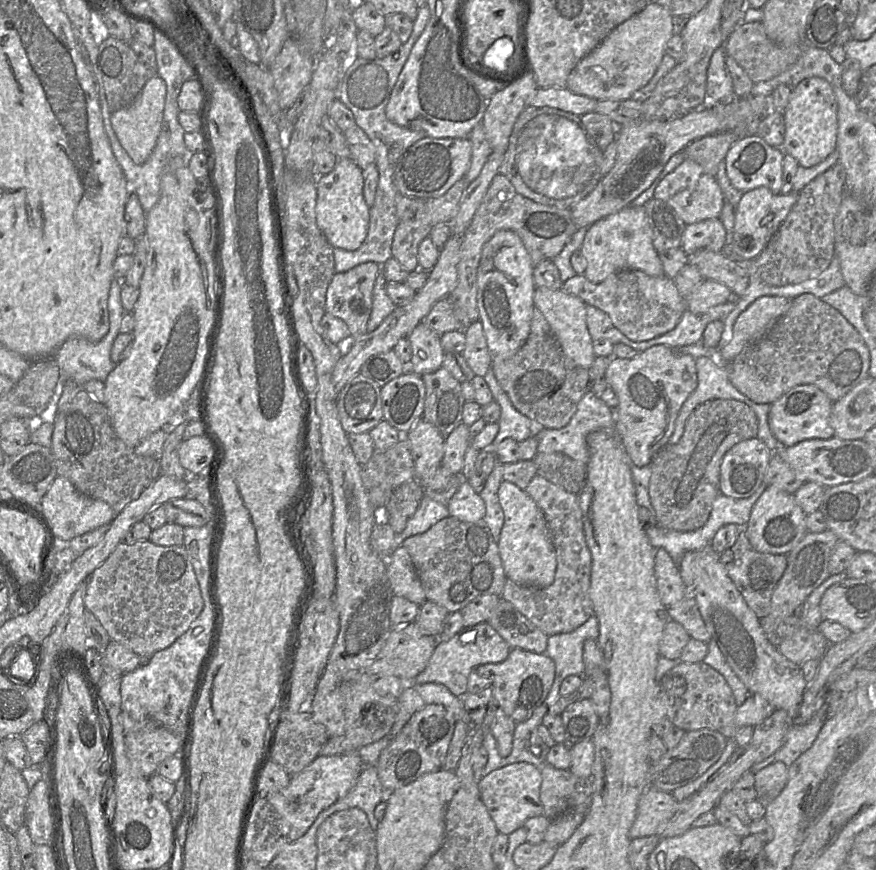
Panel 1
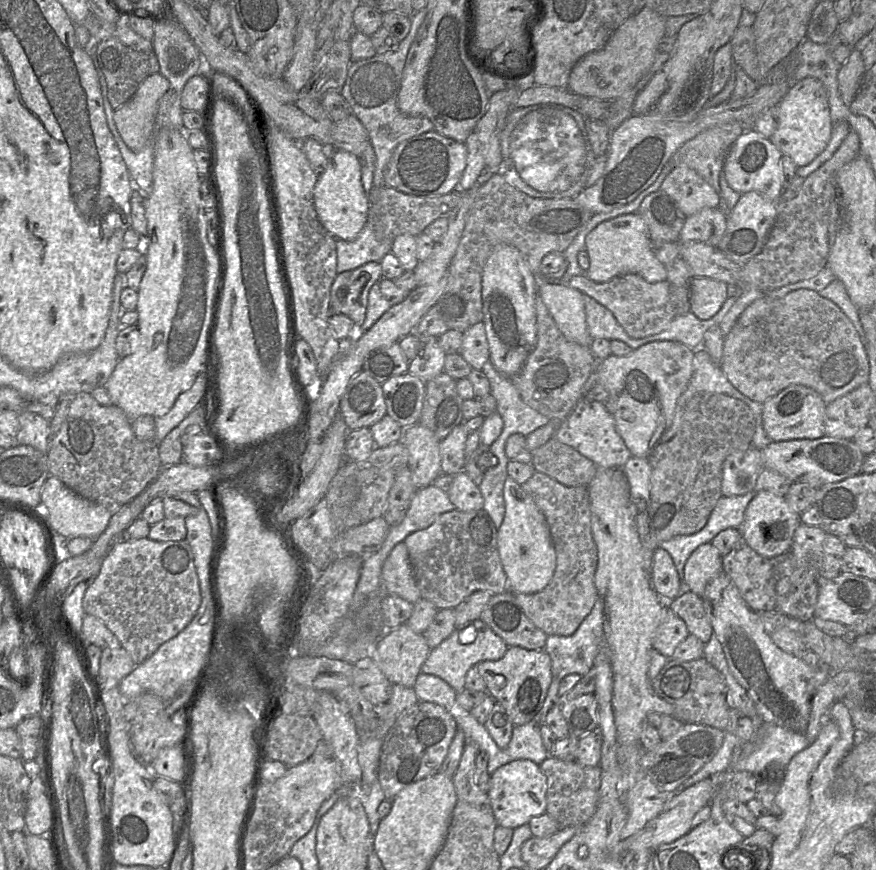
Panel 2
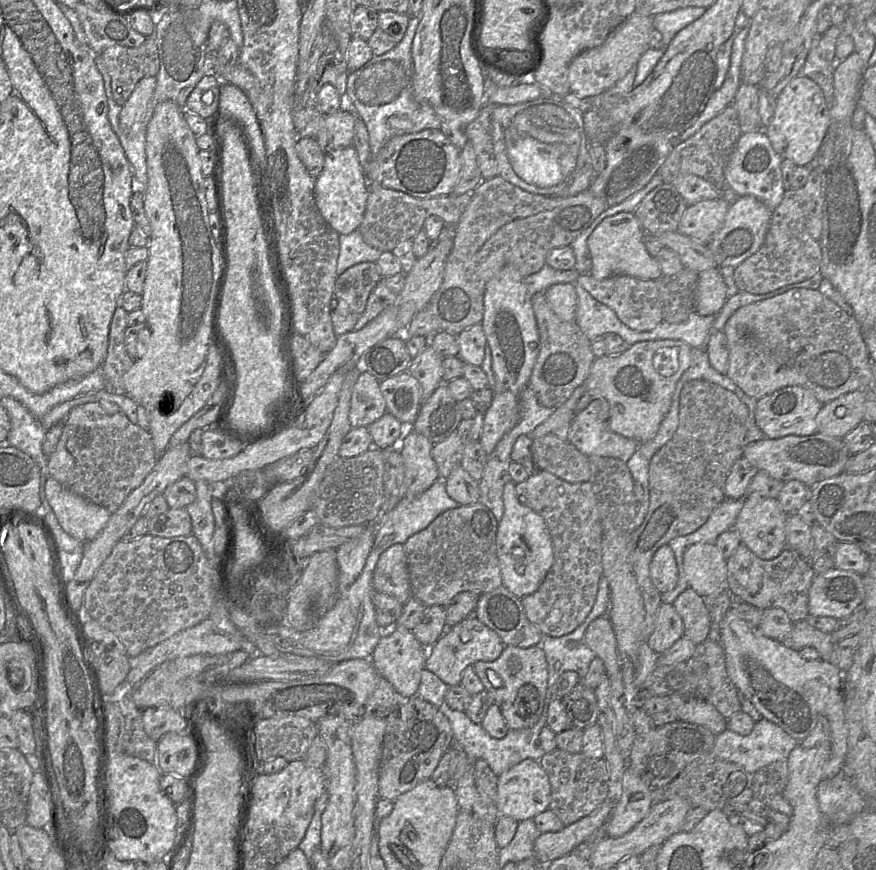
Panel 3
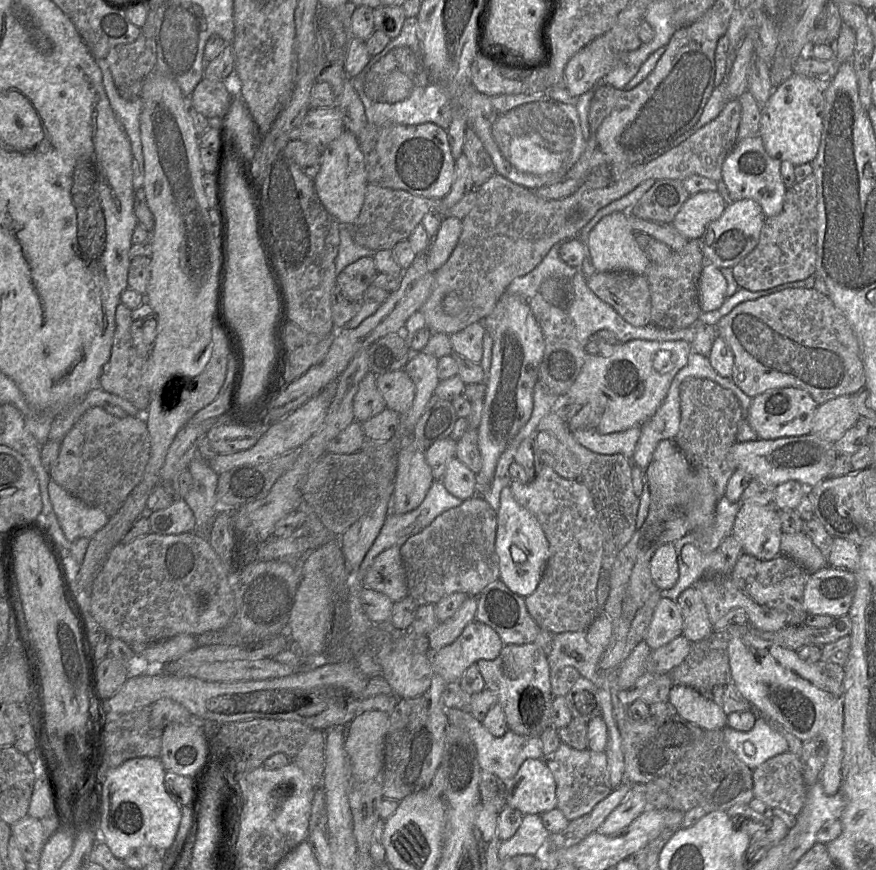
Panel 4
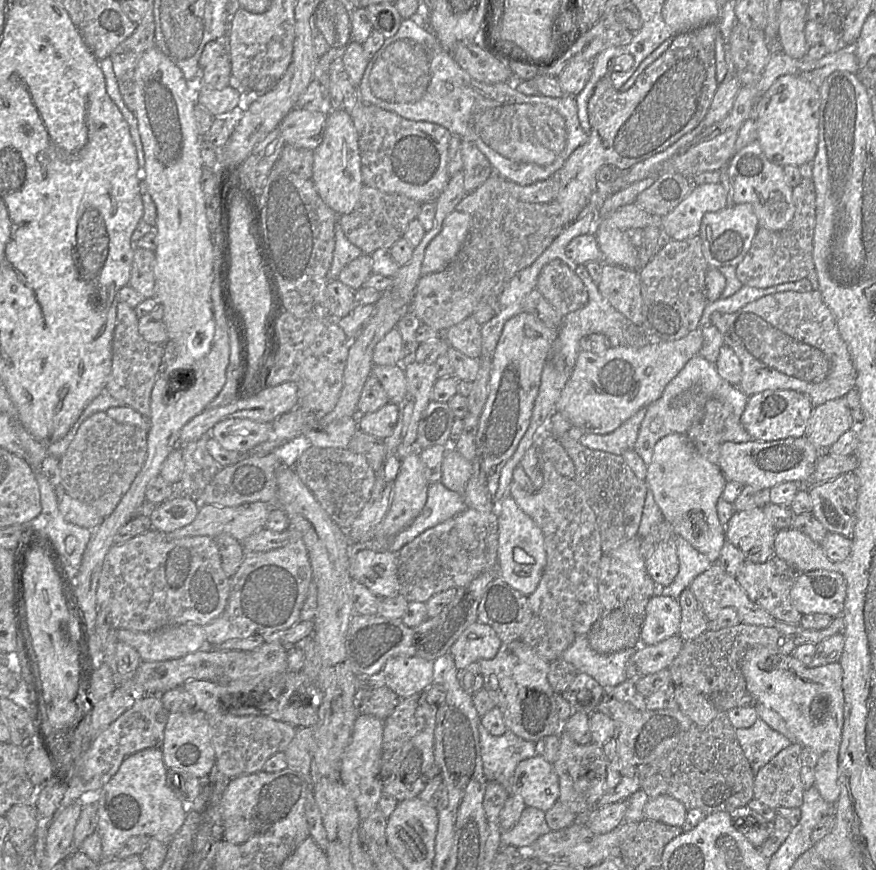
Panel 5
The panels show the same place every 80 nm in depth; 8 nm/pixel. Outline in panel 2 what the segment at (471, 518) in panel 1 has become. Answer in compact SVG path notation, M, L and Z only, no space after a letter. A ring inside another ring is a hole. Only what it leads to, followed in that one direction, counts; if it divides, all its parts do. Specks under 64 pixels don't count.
M464 470L453 476L447 493L456 510L467 512L483 509L484 500L479 486Z

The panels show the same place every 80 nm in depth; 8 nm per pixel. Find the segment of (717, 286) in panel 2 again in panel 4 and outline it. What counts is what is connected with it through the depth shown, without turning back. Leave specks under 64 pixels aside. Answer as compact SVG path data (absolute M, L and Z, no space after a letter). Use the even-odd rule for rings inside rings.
M705 263L699 280L699 303L702 312L719 309L726 300L727 282L719 268Z

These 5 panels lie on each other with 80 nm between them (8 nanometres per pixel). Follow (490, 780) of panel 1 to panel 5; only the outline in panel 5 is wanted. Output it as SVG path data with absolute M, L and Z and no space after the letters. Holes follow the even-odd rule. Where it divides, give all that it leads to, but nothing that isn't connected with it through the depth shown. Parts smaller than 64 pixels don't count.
M538 754L519 762L509 794L520 796L526 806L549 810L559 798L559 780L553 764Z

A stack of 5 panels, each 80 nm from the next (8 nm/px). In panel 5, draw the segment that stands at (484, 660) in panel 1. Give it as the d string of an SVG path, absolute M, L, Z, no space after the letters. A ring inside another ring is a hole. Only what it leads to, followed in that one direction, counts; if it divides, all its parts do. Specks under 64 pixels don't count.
M478 621L470 624L450 647L454 664L458 670L466 668L480 659L492 659L502 641L490 625Z

